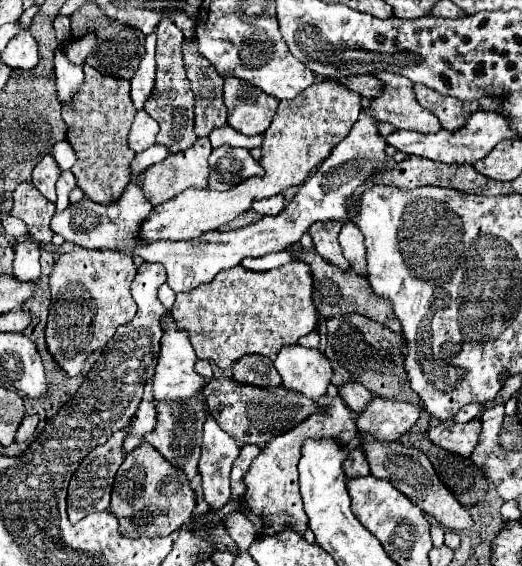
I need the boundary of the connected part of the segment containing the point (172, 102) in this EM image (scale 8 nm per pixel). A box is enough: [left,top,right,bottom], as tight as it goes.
[145,17,197,153]

